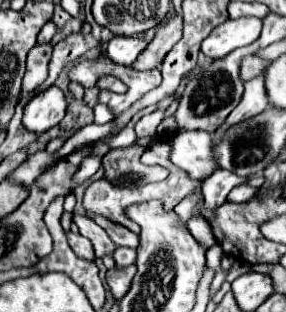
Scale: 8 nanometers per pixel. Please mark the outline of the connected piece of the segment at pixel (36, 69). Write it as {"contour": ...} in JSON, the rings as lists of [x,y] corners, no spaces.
{"contour":[[[38,43],[30,49],[28,61],[26,61],[26,75],[24,75],[22,93],[30,93],[30,91],[38,89],[46,81],[52,49],[54,49],[52,43]]]}

